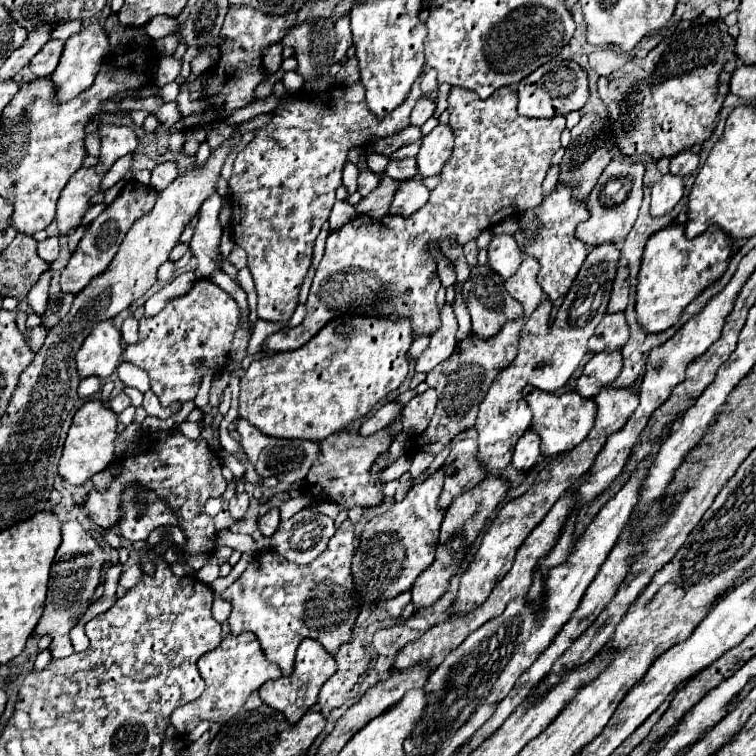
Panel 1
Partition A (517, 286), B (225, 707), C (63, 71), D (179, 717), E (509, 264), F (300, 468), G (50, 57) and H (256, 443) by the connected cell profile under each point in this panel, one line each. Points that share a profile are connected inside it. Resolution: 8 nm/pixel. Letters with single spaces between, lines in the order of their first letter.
A
B D
C
E
F H
G

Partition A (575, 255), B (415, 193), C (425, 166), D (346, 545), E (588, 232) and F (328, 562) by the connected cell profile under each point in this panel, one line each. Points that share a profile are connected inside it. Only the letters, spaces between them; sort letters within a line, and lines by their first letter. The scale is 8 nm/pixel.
A
B
C
D F
E

